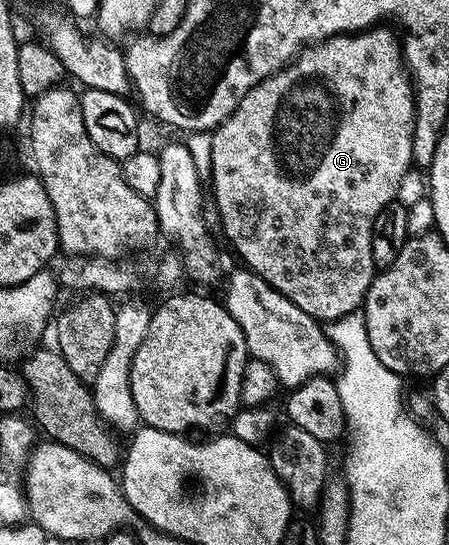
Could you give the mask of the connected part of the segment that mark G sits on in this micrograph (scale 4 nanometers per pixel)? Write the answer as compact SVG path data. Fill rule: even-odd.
M377 24L367 32L349 32L347 34L335 34L332 38L326 38L323 42L305 45L304 49L288 63L283 66L277 74L271 74L259 82L254 88L250 88L246 92L246 96L242 96L242 100L238 104L238 108L234 108L234 112L226 119L222 125L217 126L211 131L212 138L212 180L216 188L216 206L220 209L220 222L224 225L224 234L228 237L228 242L233 246L235 257L240 258L247 269L253 270L258 276L262 276L262 280L266 280L266 284L270 284L278 292L282 292L282 296L286 296L294 304L298 304L298 308L302 308L302 312L306 312L312 318L319 320L321 323L329 324L335 318L344 318L347 314L352 314L361 309L364 305L364 297L370 288L374 277L374 271L377 269L372 259L372 225L378 216L378 212L382 212L382 208L386 208L397 197L396 194L400 190L400 185L404 182L404 177L408 174L408 169L413 169L412 160L412 137L414 136L414 124L416 123L416 92L412 85L412 76L408 72L408 67L404 64L404 51L402 49L401 39L398 37L395 29L387 30L387 25Z

